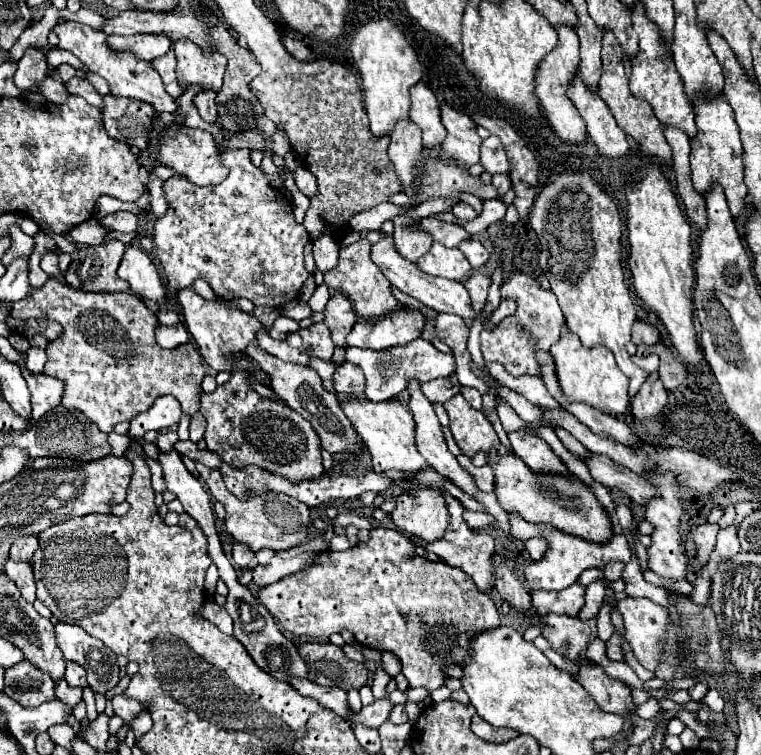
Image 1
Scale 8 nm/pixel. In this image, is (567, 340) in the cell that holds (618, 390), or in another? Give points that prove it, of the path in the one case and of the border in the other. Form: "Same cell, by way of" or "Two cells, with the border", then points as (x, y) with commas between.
Same cell, by way of (614, 376), (589, 371), (576, 362)

